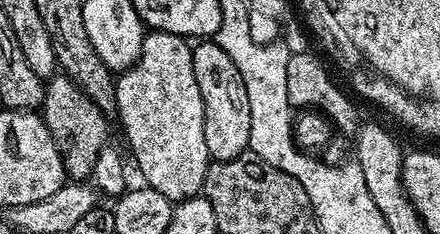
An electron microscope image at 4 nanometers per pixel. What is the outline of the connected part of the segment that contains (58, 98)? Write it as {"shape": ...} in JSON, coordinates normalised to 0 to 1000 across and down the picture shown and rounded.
{"shape":[[[123,316],[109,329],[102,359],[102,415],[89,466],[89,491],[100,513],[102,534],[111,547],[116,590],[125,607],[125,624],[139,662],[139,688],[148,714],[150,756],[166,778],[193,778],[209,756],[211,714],[225,675],[225,658],[239,628],[248,581],[248,530],[241,483],[225,470],[225,453],[216,453],[216,436],[207,436],[207,419],[198,419],[198,402],[168,342],[157,338],[145,316]]]}

